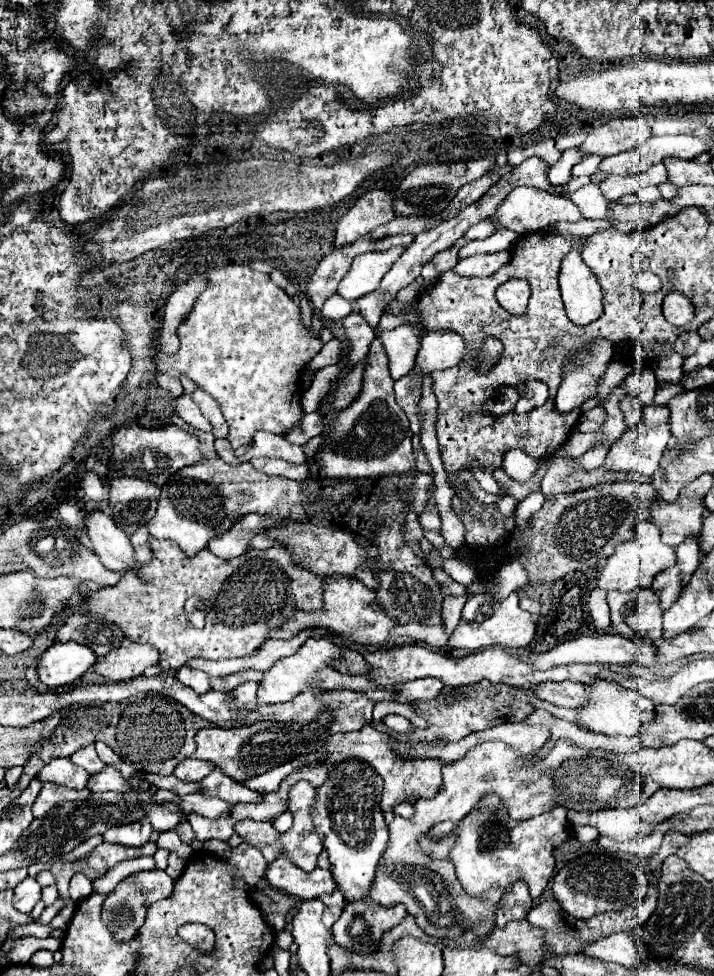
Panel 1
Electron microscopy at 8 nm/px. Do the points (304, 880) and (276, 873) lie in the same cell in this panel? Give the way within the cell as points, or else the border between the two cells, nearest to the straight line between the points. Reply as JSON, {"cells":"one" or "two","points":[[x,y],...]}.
{"cells":"one","points":[[276,880]]}

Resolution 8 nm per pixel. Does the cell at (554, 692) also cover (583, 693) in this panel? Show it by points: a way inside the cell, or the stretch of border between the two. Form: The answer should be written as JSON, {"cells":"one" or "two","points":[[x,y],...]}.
{"cells":"one","points":[[569,701]]}

